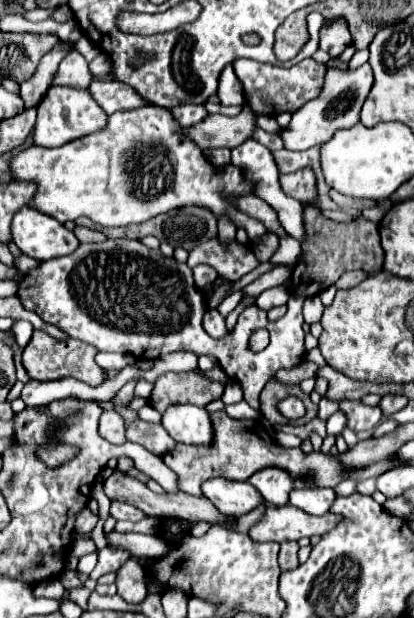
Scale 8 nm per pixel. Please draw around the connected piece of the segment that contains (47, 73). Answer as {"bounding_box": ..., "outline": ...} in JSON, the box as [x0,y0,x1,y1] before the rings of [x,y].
{"bounding_box":[20,42,74,106],"outline":[[[70,42],[56,44],[40,60],[40,66],[36,66],[36,74],[30,80],[20,84],[20,96],[24,100],[25,106],[32,106],[32,104],[38,104],[40,102],[40,98],[44,96],[44,92],[52,84],[52,78],[54,78],[54,74],[58,70],[60,60],[64,58],[64,54],[70,52],[70,48],[74,48],[74,44],[70,44]]]}

